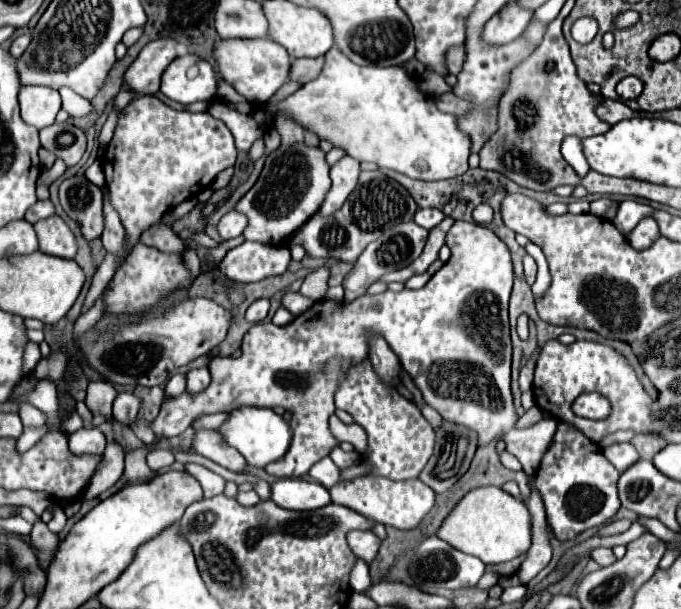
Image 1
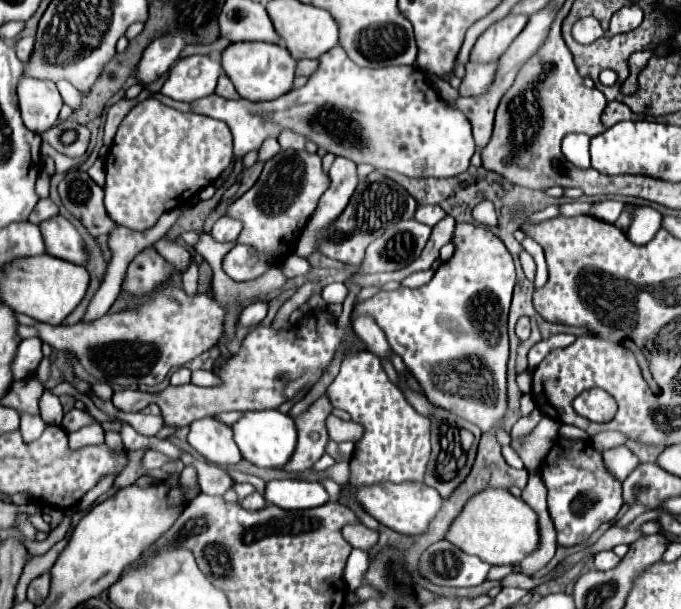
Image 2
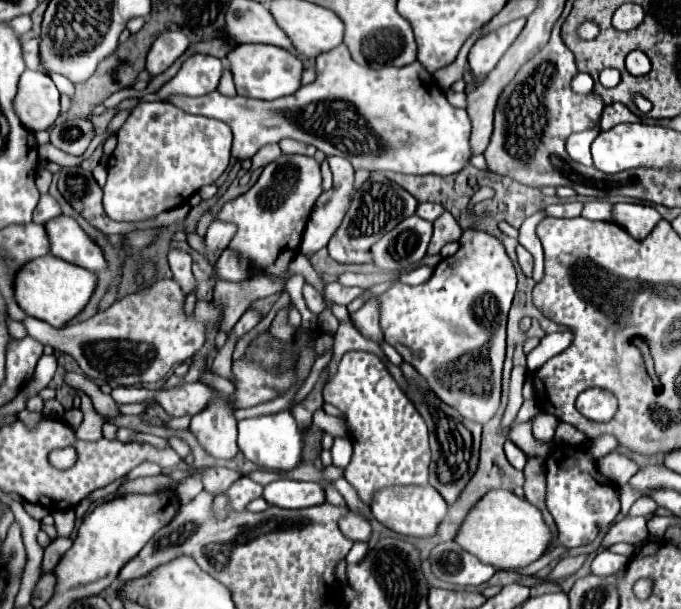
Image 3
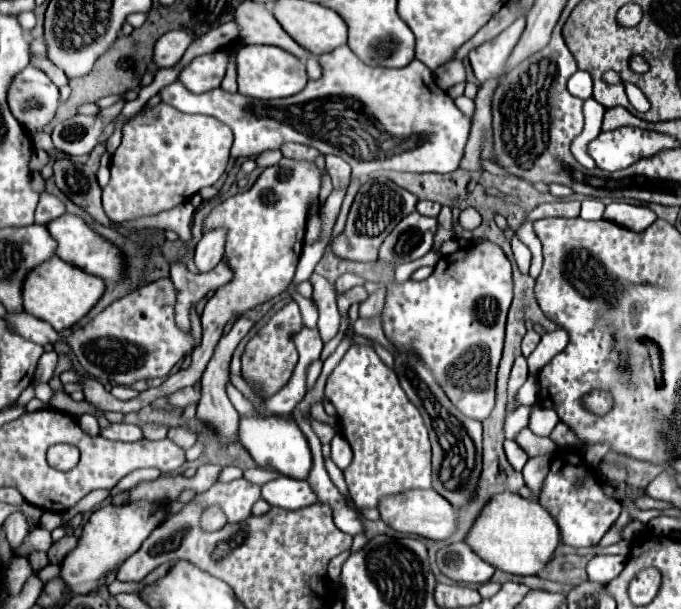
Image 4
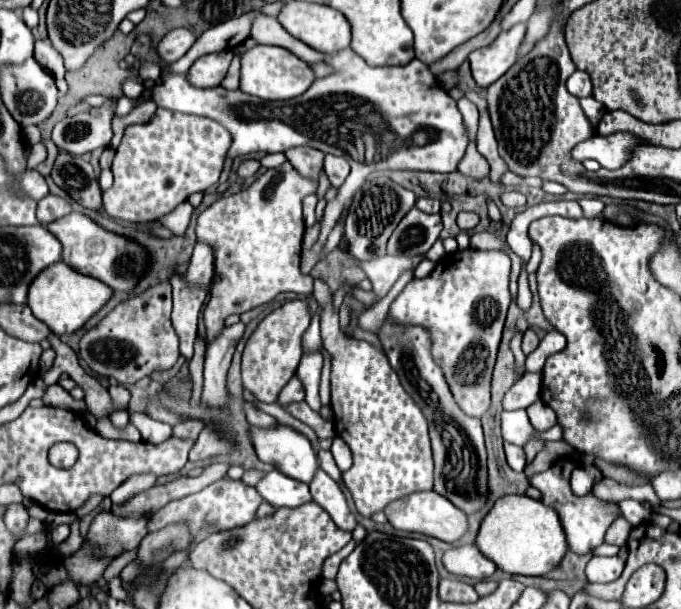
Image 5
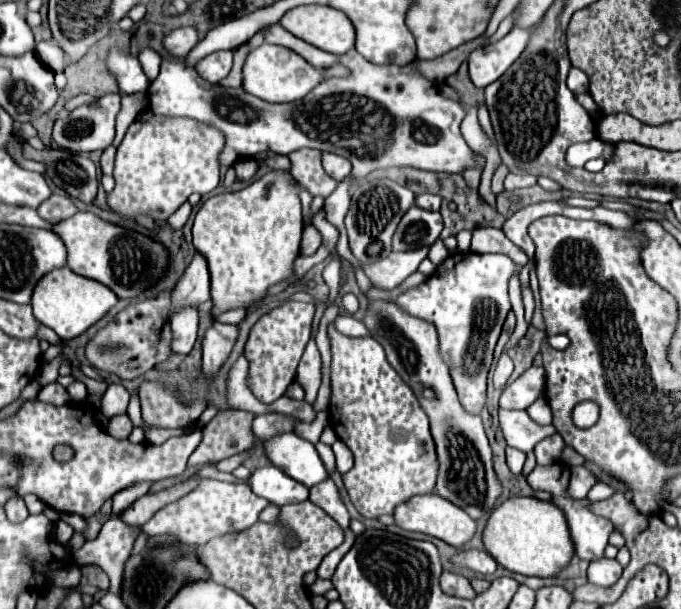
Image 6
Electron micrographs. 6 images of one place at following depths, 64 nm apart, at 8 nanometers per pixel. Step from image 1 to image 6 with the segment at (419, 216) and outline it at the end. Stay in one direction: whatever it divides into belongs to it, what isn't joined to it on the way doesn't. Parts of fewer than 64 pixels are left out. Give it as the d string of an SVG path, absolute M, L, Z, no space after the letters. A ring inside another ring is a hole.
M420 194L420 196L416 196L416 206L424 208L424 210L438 210L440 202L442 202L442 198L434 196L434 194Z

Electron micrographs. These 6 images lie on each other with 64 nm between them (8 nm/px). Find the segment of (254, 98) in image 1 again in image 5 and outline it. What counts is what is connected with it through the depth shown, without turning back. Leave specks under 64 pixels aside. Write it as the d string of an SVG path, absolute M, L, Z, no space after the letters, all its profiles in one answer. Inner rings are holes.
M254 46L240 56L240 64L240 90L262 100L290 100L304 94L314 82L310 66L280 46Z

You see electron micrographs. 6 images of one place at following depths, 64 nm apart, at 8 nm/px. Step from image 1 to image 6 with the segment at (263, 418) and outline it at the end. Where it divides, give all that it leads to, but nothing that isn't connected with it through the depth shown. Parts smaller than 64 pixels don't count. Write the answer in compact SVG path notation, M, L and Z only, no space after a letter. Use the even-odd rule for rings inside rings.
M284 432L272 436L270 440L262 442L266 458L286 472L290 478L302 482L304 486L312 488L318 482L328 478L328 472L314 448L308 440L300 438L294 432Z

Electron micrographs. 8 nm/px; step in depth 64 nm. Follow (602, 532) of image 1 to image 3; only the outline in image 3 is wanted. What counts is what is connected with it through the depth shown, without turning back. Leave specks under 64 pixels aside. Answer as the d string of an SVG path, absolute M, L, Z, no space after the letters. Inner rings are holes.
M638 498L638 500L632 504L628 516L646 516L646 514L654 512L656 508L658 508L658 506L656 506L654 500L650 500L650 498Z

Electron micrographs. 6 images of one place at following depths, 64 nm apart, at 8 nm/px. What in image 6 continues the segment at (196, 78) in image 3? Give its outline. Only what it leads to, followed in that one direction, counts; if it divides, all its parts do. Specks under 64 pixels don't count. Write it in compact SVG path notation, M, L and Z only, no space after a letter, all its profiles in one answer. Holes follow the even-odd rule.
M222 50L222 52L210 54L210 56L202 58L194 68L196 68L196 72L200 72L202 80L208 80L210 84L218 84L222 78L228 76L228 72L232 68L232 52Z

